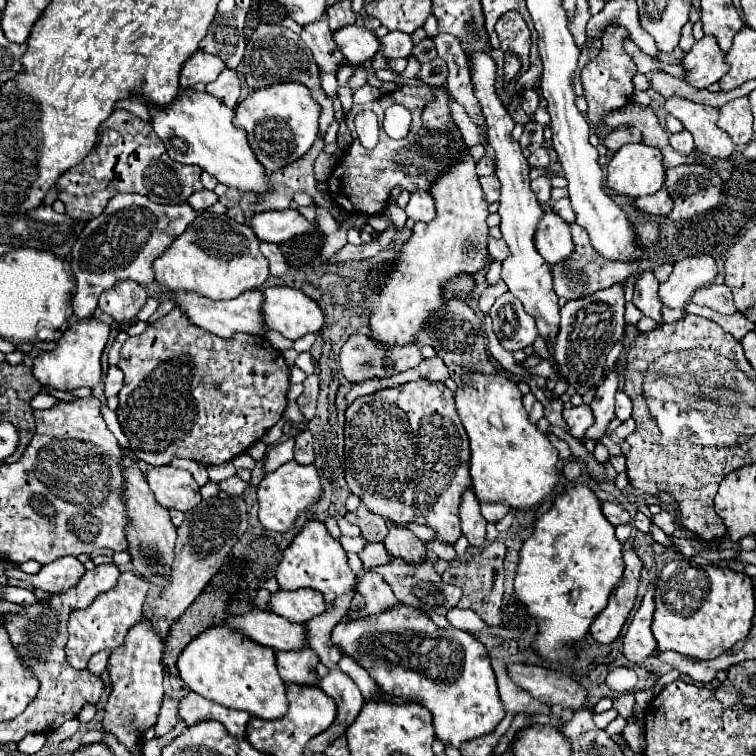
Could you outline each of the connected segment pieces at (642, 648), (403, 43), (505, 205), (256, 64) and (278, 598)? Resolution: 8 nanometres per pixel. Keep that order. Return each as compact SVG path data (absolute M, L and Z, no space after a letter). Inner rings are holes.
M649 584L647 594L643 596L643 602L635 612L633 622L629 624L629 630L623 638L623 654L635 664L641 664L647 656L651 656L657 650L657 642L651 632L653 612L655 612L655 586Z
M389 32L381 38L381 44L387 58L409 58L413 50L413 42L405 32Z
M487 50L471 52L469 54L469 66L471 66L471 82L473 82L473 94L481 104L481 112L487 122L487 142L495 150L497 156L497 178L501 180L501 198L499 198L499 216L501 216L501 234L507 242L511 256L503 262L503 282L507 288L523 302L525 312L531 314L537 320L539 336L545 340L549 336L555 336L559 326L559 304L557 294L553 290L553 276L551 266L545 262L545 258L535 248L535 230L541 222L543 210L537 200L537 196L531 190L531 166L527 158L521 154L521 146L517 140L511 138L511 130L515 126L513 118L509 116L503 100L495 92L495 78L497 78L497 64L491 58Z
M259 24L247 42L245 58L237 70L241 76L245 76L249 88L253 88L253 90L271 86L277 82L301 82L301 84L309 86L313 98L317 98L317 102L321 102L321 108L323 108L321 118L319 118L321 136L325 136L329 124L335 120L333 102L329 100L329 96L325 94L325 90L321 88L321 82L319 82L319 66L315 64L313 54L309 54L309 50L305 48L305 42L301 42L301 38L295 32L291 32L289 28L285 28L281 24Z
M301 588L291 592L279 590L277 594L271 594L269 608L271 612L277 612L289 622L303 624L313 616L319 616L325 612L325 598L311 588Z

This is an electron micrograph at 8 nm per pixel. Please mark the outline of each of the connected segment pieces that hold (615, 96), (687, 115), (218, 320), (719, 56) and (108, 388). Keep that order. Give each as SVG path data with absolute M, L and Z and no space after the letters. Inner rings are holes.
M609 26L603 32L603 48L595 60L591 60L581 70L581 82L585 88L585 98L589 102L587 118L593 124L603 124L603 118L619 108L623 108L633 94L633 76L635 76L635 64L631 56L623 50L623 38L629 32L623 26Z
M679 96L667 98L665 108L669 114L679 118L683 126L693 134L699 152L715 158L727 158L733 154L735 150L733 140L725 130L717 126L719 108L697 104Z
M251 290L251 292L243 292L241 296L233 298L233 300L211 300L199 294L189 294L189 292L177 292L173 294L177 306L189 316L189 320L197 326L201 326L207 332L213 332L221 338L233 338L239 332L245 334L263 334L265 332L265 314L263 314L263 304L265 304L265 296L261 290Z
M703 36L701 40L697 40L693 48L685 54L683 66L687 70L687 82L695 88L707 88L709 84L721 80L721 76L725 76L729 70L729 64L725 62L725 52L719 48L715 36Z
M109 366L105 376L105 396L117 396L123 388L123 372L119 366Z

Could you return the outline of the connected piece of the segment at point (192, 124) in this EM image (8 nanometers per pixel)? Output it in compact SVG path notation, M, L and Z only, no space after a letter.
M185 90L173 104L167 104L165 110L159 110L153 104L151 124L165 144L169 156L181 164L195 164L205 172L213 174L221 184L237 188L259 198L273 192L273 182L265 166L255 158L245 130L233 124L233 110L229 110L221 100L213 98L207 92Z

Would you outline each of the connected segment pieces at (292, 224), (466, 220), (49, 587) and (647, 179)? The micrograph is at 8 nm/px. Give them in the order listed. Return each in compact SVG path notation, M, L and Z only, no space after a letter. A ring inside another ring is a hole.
M269 210L255 214L251 220L251 228L263 242L287 242L293 236L301 236L319 228L315 220L307 220L299 210Z
M465 152L463 160L433 186L431 196L435 198L437 206L437 216L429 224L415 224L413 226L413 236L409 242L405 242L397 254L395 260L383 262L383 264L373 264L367 272L367 286L363 290L365 306L369 310L369 328L371 328L371 338L375 342L385 344L387 348L393 346L409 346L417 342L417 332L425 330L429 318L445 304L443 298L443 286L459 276L459 274L473 274L483 270L489 264L489 252L487 252L487 240L489 240L489 226L487 226L487 216L489 216L489 202L483 196L479 176L475 172L475 162L473 158Z
M73 556L59 558L57 562L45 564L45 566L41 566L41 570L37 574L33 575L24 573L15 564L9 564L5 569L7 578L27 580L33 588L43 588L49 594L63 594L63 592L75 588L83 574L85 574L85 566Z
M641 144L621 146L607 166L605 184L621 196L639 198L663 188L665 166L657 148Z

